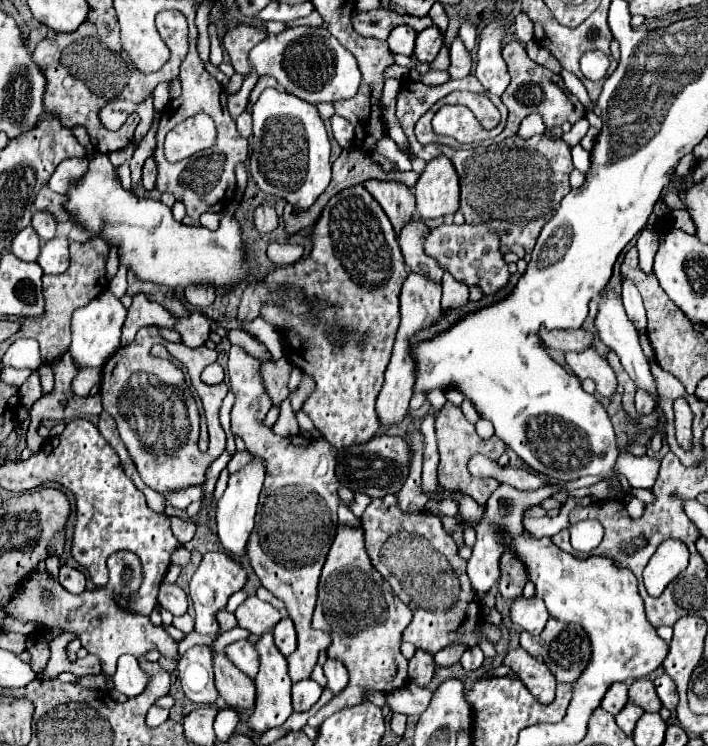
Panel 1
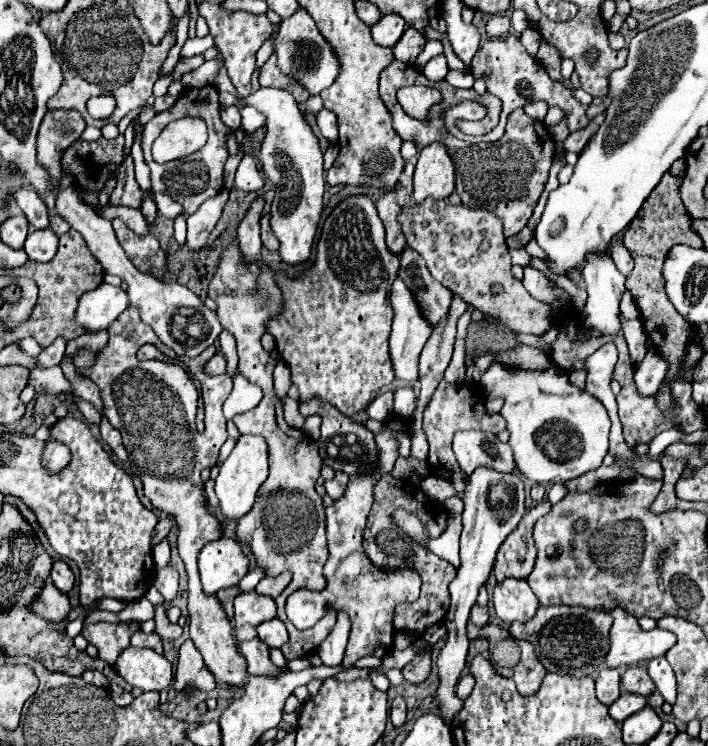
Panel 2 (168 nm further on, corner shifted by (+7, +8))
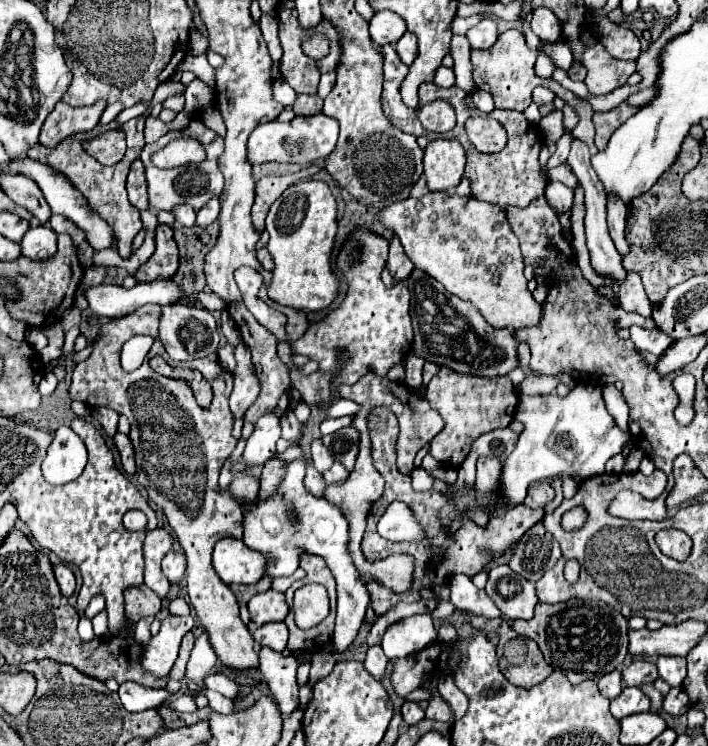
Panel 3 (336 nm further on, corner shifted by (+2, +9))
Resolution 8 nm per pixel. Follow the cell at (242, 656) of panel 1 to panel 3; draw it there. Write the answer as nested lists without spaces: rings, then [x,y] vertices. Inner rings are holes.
[[[261,648],[259,652],[259,670],[265,676],[281,714],[285,716],[299,706],[299,684],[295,678],[297,668],[299,662],[295,656],[285,656],[271,648]]]

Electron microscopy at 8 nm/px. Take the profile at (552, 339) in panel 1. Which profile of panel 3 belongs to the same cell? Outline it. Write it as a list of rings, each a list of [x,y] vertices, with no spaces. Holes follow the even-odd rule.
[[[427,192],[421,198],[411,196],[407,200],[385,206],[383,210],[379,210],[379,220],[387,230],[397,234],[405,254],[415,264],[415,268],[441,282],[451,294],[477,306],[491,326],[515,332],[519,328],[533,326],[539,322],[541,306],[533,300],[531,292],[527,290],[519,242],[517,236],[511,232],[511,226],[501,206],[481,202],[475,198],[461,198],[451,192]]]

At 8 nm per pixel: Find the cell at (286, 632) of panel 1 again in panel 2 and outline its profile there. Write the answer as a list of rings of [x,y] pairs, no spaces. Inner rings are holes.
[[[274,617],[274,619],[258,625],[258,637],[268,647],[282,647],[288,641],[288,631],[286,631],[286,625],[278,617]]]

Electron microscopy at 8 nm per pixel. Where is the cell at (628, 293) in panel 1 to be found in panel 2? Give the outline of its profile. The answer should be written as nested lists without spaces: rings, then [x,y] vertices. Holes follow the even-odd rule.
[[[616,245],[616,247],[612,247],[612,259],[614,259],[616,267],[620,269],[620,273],[622,273],[624,277],[628,277],[630,271],[632,271],[632,267],[634,267],[634,259],[630,257],[628,249],[626,249],[624,245]]]

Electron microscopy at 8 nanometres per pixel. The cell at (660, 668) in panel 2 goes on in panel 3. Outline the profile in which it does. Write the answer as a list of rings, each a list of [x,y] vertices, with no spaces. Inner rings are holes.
[[[659,656],[657,660],[657,670],[659,676],[669,684],[669,686],[681,686],[687,674],[687,662],[685,658],[673,658],[673,656]]]

